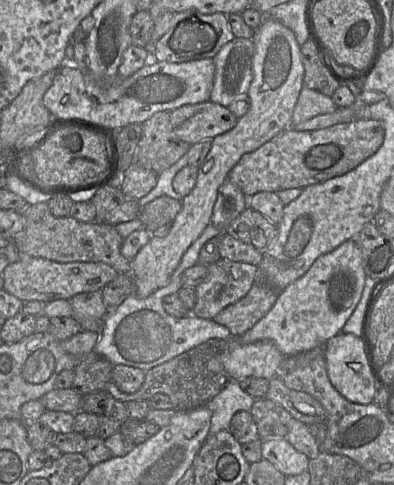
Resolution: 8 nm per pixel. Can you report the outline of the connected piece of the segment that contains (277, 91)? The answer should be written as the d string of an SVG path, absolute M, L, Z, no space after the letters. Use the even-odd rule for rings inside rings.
M264 16L262 24L254 32L253 41L255 45L255 52L252 59L253 80L247 94L250 100L250 109L243 117L238 119L233 129L216 136L212 140L212 146L208 155L204 162L198 167L196 183L191 192L181 199L182 208L170 224L168 234L163 237L151 236L149 242L144 245L130 261L130 275L134 283L134 295L138 298L146 298L156 290L169 284L171 276L181 262L186 250L210 223L218 189L227 179L228 173L239 162L241 157L258 149L260 146L291 127L294 107L304 87L305 70L302 62L301 45L298 43L291 29L284 26L276 19Z

